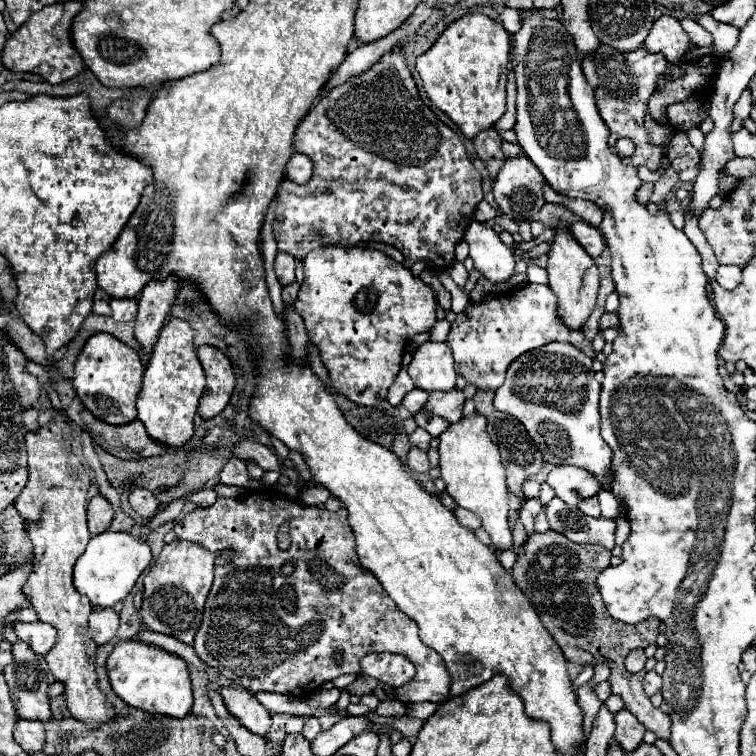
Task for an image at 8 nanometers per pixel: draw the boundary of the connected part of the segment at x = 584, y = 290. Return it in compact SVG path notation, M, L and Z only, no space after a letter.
M560 222L554 228L554 238L550 242L550 252L548 252L548 278L550 278L550 288L558 296L558 314L568 324L568 328L582 328L584 320L590 316L596 296L598 296L598 268L588 256L588 252L578 244L578 240L572 236L570 226L566 222Z

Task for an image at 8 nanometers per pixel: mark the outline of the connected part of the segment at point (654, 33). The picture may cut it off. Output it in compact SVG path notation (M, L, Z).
M660 16L650 34L646 36L644 46L650 52L660 52L666 56L668 62L678 62L684 52L690 48L690 40L688 34L682 30L678 18L674 16Z

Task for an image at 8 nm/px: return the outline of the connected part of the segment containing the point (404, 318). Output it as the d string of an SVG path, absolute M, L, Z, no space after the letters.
M322 246L304 258L304 280L294 302L302 316L308 338L318 346L320 358L328 370L330 386L348 400L362 406L380 404L402 368L402 354L412 336L426 332L436 322L436 296L430 286L414 278L410 270L394 262L380 250Z

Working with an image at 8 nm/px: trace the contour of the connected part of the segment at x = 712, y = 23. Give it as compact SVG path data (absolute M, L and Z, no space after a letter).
M710 14L698 16L698 22L700 22L702 28L706 28L714 36L714 48L716 50L730 50L730 48L736 46L738 34L740 34L738 28L728 26L728 24L720 24Z

